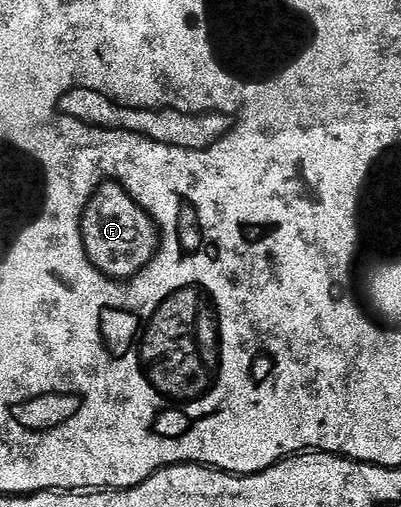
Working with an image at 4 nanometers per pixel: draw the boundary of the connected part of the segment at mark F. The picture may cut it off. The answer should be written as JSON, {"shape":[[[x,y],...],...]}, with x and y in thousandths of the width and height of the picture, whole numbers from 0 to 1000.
{"shape":[[[262,357],[229,379],[229,391],[214,400],[209,422],[200,428],[200,462],[209,495],[232,527],[267,546],[292,550],[317,550],[354,536],[399,489],[399,456],[379,438],[377,424],[354,416],[354,408],[344,408],[344,400],[334,400],[327,385],[289,357]]]}

